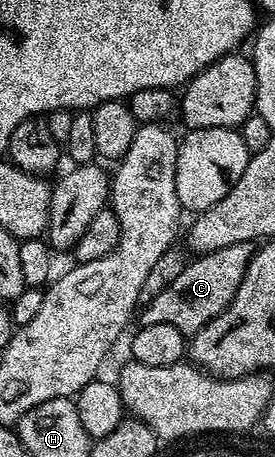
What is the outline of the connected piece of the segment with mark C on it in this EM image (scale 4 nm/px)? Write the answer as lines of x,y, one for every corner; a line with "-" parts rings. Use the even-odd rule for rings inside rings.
241,242
228,244
228,248
220,248
216,252
199,254
191,257
186,267
176,280
164,287
155,299
143,305
140,310
141,325
172,324
172,328
180,328
180,332
192,336
206,322
212,321
236,296
236,288
240,288
240,280
244,280
244,272
252,260
255,243

